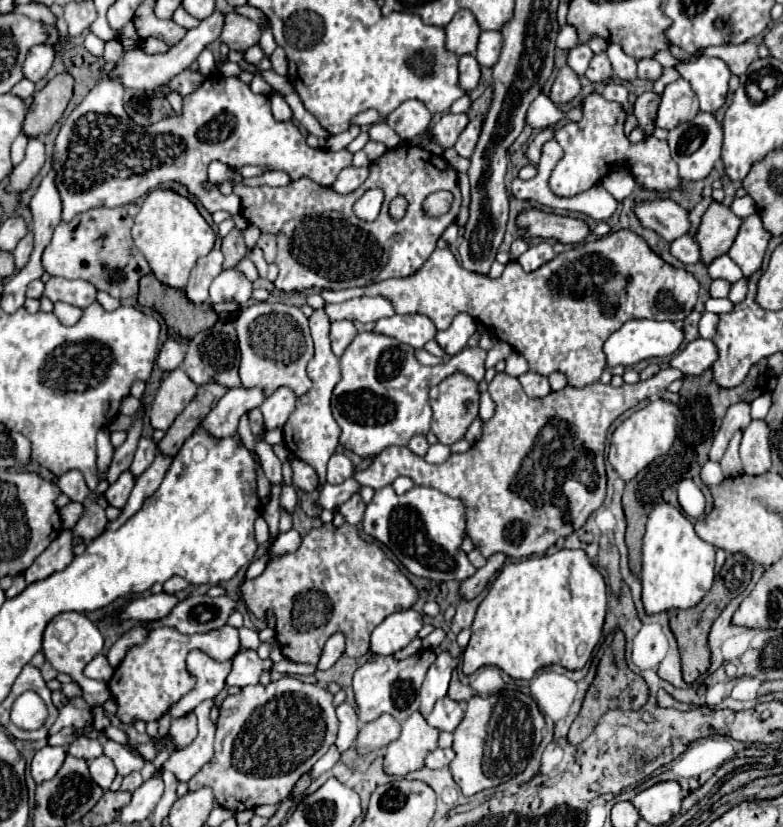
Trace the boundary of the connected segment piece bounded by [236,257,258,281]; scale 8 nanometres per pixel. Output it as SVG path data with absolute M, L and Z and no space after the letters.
M244 257L244 259L236 265L236 269L238 269L238 271L242 271L250 281L256 281L256 279L258 279L258 271L256 271L254 263L252 263L248 257Z

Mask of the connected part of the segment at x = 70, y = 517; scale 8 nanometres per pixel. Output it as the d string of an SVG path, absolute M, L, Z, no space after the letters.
M68 503L64 505L62 509L58 509L60 517L62 517L62 523L66 529L72 529L78 521L78 517L82 515L82 503Z

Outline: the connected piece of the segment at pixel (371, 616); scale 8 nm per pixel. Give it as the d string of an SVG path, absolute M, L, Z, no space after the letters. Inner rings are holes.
M328 523L304 535L296 553L272 557L260 577L244 581L242 599L248 611L258 619L264 619L268 609L274 611L276 639L286 659L316 665L324 643L338 631L348 639L348 655L364 657L370 651L370 633L374 627L378 627L388 615L410 609L418 599L418 591L378 545L366 543L358 537L358 529L354 525L344 523L334 529L332 523ZM312 589L328 597L330 615L324 625L310 627L306 633L300 633L292 623L294 599Z

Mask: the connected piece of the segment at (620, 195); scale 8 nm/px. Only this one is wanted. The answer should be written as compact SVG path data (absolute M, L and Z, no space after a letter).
M620 169L620 171L614 171L614 173L606 175L602 179L602 185L618 202L624 200L636 187L634 177L626 169Z

